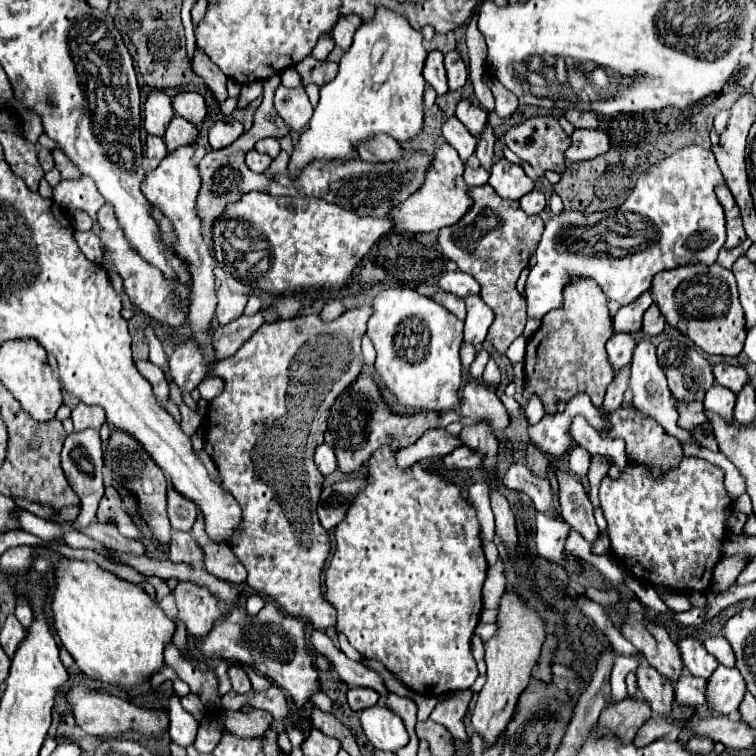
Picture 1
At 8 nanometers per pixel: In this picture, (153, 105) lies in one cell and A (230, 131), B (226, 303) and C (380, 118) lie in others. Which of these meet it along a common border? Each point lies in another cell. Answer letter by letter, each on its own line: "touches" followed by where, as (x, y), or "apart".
A: apart
B: apart
C: apart

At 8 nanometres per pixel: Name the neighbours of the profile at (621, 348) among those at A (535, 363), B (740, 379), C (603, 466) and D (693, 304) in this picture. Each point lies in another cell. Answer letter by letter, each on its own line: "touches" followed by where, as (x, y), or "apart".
A: touches (607, 354)
B: apart
C: apart
D: apart

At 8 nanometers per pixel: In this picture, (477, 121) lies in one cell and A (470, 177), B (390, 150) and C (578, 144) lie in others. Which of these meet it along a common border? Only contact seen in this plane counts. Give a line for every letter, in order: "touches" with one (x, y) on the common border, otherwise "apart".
A: apart
B: apart
C: apart

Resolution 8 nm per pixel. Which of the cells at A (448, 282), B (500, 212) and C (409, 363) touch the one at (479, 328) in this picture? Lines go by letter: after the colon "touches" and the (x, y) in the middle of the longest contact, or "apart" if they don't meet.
A: touches (472, 294)
B: touches (492, 312)
C: touches (463, 330)

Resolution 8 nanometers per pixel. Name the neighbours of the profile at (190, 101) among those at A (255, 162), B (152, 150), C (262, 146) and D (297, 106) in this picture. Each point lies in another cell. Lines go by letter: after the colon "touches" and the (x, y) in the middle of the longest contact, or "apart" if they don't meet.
A: apart
B: apart
C: apart
D: apart

